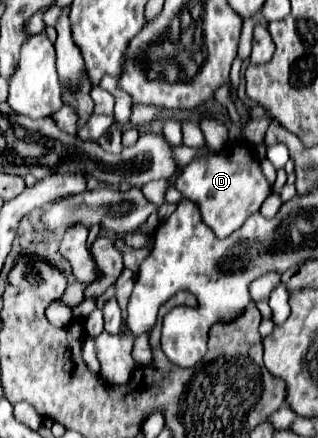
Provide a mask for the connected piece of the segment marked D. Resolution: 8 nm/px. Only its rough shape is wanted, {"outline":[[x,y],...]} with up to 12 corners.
{"outline":[[254,148],[202,154],[170,182],[218,238],[272,192]]}

